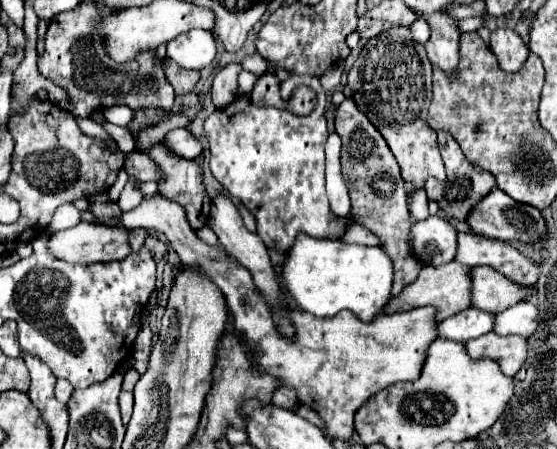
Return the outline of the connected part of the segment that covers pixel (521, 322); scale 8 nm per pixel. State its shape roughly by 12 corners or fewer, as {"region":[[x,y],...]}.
{"region":[[524,301],[496,313],[498,335],[530,337],[538,309]]}

